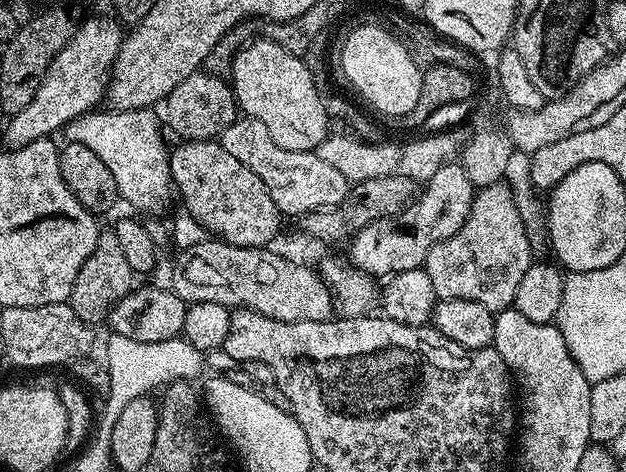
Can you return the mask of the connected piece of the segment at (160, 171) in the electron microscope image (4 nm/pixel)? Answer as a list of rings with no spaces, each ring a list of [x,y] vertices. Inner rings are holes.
[[[120,109],[106,111],[107,113],[99,112],[85,113],[70,121],[65,130],[66,140],[76,141],[89,147],[89,151],[94,151],[103,160],[105,167],[109,167],[109,172],[113,174],[113,180],[117,182],[120,198],[124,202],[127,200],[133,208],[140,209],[140,211],[135,211],[140,214],[163,215],[159,213],[166,211],[167,204],[171,201],[171,193],[173,197],[173,182],[171,179],[171,158],[168,146],[163,146],[164,130],[161,128],[160,118],[156,114],[155,118],[151,109]]]

